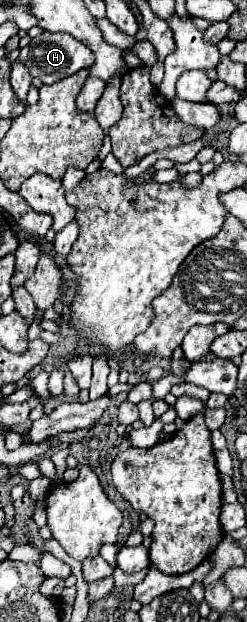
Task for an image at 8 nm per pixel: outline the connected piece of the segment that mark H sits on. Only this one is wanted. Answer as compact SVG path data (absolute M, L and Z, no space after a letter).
M42 33L34 37L28 47L20 49L20 61L30 69L32 77L40 77L42 83L56 83L62 81L80 69L90 69L94 65L94 53L82 41L70 37L68 33Z

